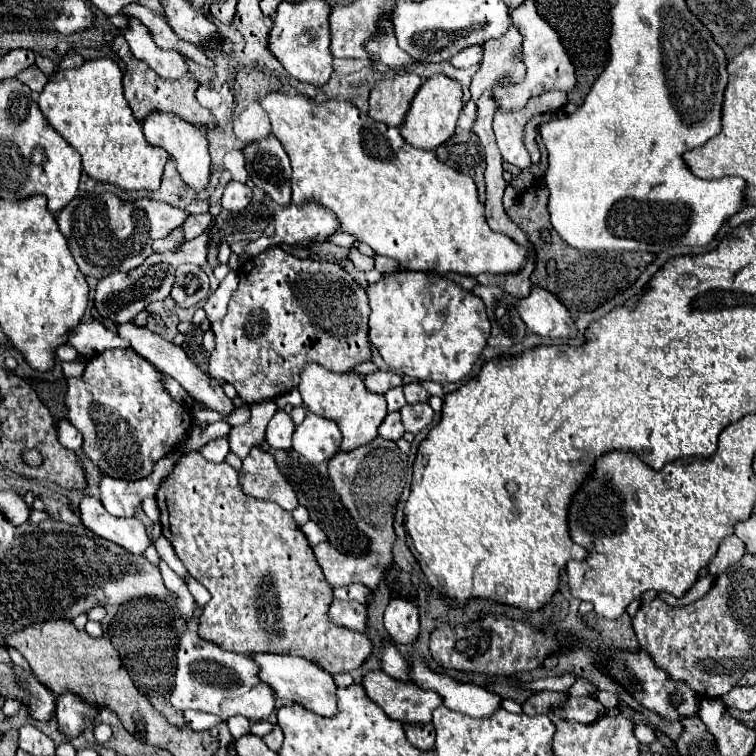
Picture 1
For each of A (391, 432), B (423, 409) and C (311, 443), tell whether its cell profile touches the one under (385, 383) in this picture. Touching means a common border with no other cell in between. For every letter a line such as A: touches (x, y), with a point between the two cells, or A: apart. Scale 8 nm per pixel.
A: apart
B: apart
C: apart

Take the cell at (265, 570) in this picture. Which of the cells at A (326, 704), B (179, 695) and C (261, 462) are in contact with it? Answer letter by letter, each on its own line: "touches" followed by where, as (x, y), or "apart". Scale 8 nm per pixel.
A: touches (295, 656)
B: touches (214, 642)
C: touches (259, 497)

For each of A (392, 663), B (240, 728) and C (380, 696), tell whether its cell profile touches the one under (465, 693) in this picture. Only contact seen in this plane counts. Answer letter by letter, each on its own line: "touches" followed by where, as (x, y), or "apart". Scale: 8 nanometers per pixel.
A: touches (409, 672)
B: apart
C: touches (429, 689)

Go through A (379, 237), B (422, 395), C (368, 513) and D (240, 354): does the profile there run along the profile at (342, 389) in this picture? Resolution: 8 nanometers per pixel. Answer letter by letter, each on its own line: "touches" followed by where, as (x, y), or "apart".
A: apart
B: apart
C: touches (359, 446)
D: touches (321, 366)

